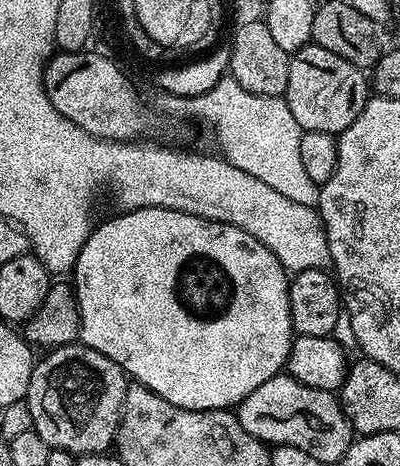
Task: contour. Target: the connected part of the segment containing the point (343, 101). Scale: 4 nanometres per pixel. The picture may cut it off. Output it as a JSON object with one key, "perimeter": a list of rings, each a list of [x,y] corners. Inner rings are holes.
{"perimeter":[[[314,45],[302,47],[291,55],[289,65],[289,81],[285,96],[289,105],[289,113],[297,117],[297,125],[304,131],[325,133],[329,137],[337,137],[365,109],[369,98],[369,79],[360,68],[349,61],[337,57],[337,53],[329,53],[329,49],[321,49]]]}

